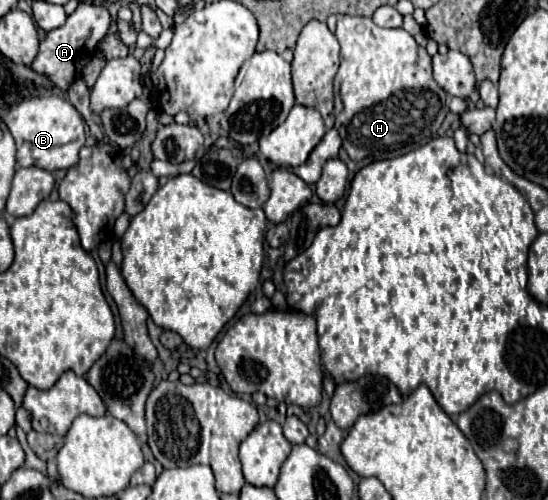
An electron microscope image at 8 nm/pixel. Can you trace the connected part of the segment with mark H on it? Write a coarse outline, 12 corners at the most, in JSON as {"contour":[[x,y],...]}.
{"contour":[[338,16],[352,160],[434,138],[446,92],[404,28]]}

